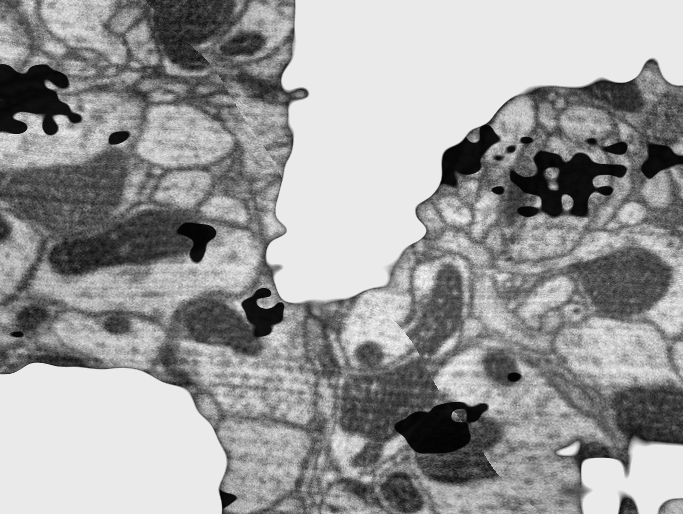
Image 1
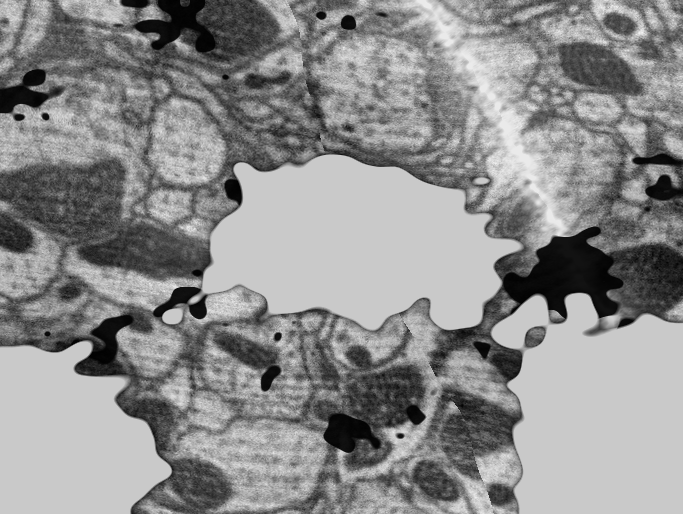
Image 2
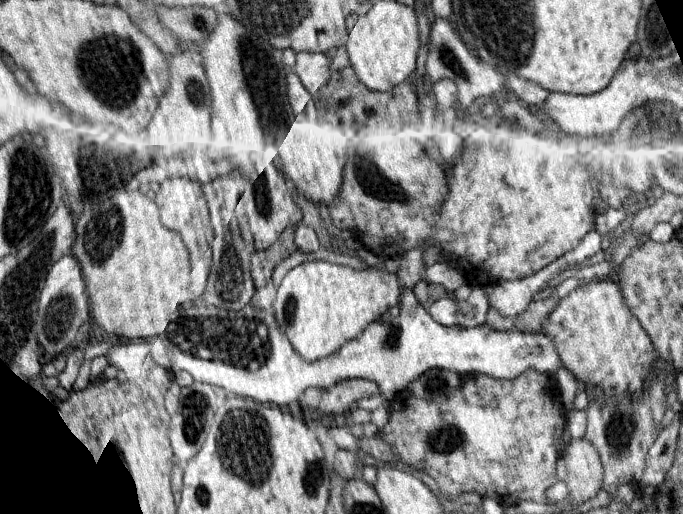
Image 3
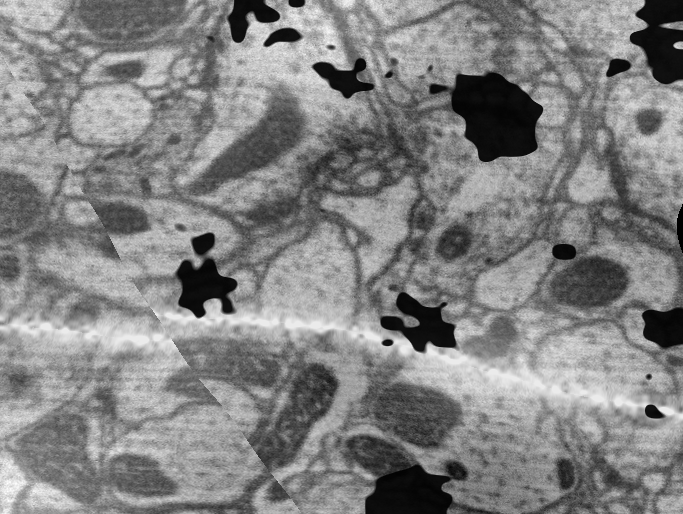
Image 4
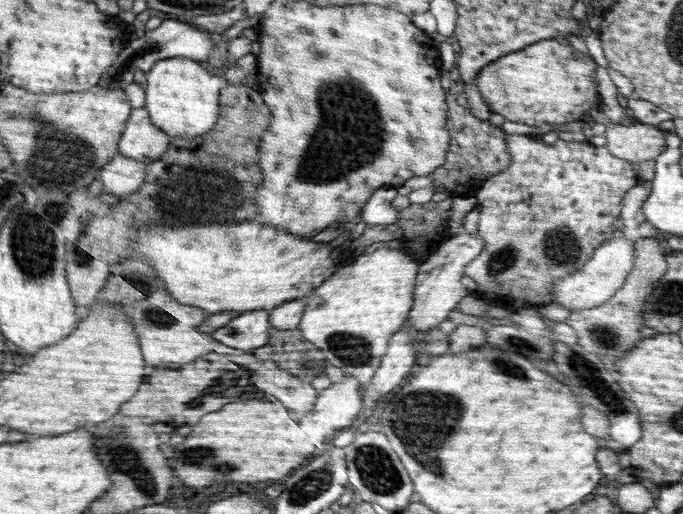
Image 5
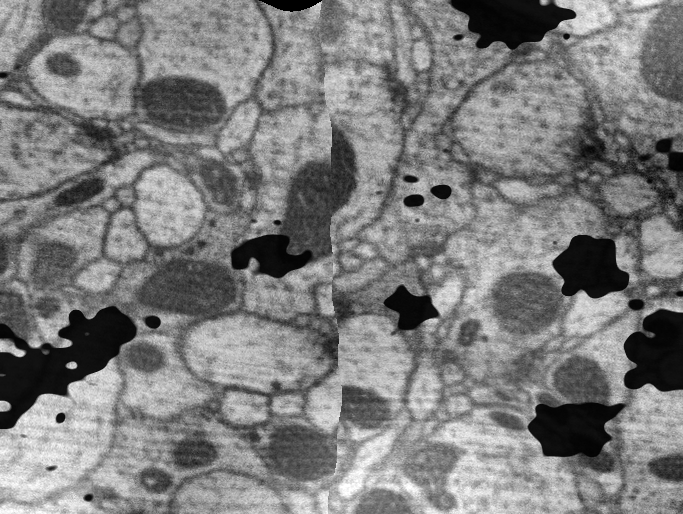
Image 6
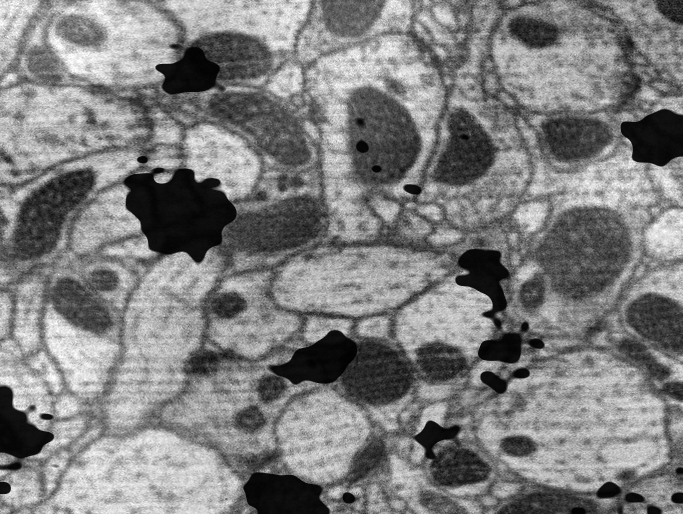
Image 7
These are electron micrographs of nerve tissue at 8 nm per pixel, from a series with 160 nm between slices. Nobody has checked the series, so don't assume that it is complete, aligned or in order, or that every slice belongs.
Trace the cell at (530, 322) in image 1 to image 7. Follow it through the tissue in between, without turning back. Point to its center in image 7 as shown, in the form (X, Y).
(677, 233)

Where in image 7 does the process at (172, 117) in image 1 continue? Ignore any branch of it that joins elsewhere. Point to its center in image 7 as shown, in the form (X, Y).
(225, 170)

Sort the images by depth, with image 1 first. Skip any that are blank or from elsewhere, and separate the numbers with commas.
1, 2, 3, 4, 5, 6, 7

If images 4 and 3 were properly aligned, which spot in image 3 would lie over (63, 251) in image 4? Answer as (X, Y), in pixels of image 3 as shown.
(248, 77)

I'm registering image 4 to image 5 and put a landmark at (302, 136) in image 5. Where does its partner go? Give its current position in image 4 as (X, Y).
(244, 128)

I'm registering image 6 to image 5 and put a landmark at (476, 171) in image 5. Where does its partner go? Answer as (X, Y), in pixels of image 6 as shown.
(425, 217)

